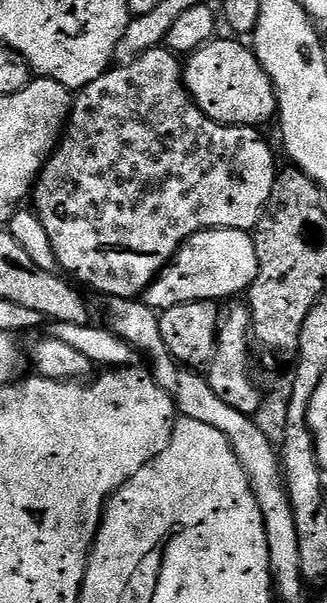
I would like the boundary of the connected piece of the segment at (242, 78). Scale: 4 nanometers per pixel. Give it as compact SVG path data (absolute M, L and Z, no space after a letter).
M232 36L227 37L217 37L187 55L182 66L184 86L200 111L210 116L210 120L224 126L259 127L260 122L277 113L276 90L255 53L247 45L244 47L240 43L243 41Z

